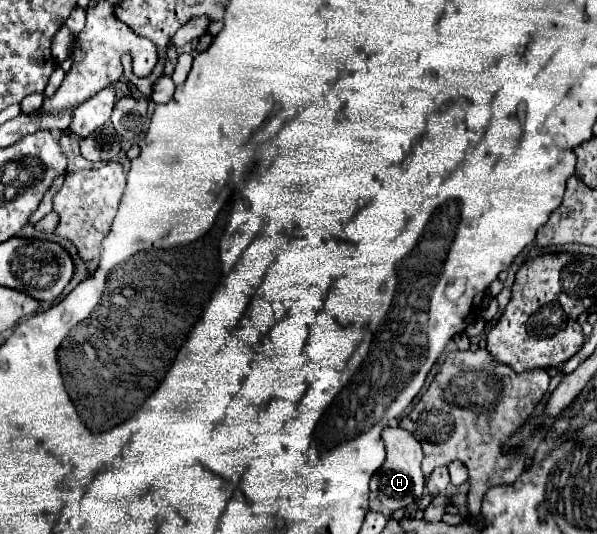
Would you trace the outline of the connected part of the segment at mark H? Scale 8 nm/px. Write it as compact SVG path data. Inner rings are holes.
M386 426L382 430L382 440L386 446L386 462L380 466L380 470L372 476L370 480L370 490L378 490L378 500L382 502L384 508L388 508L390 512L394 510L402 510L410 504L414 504L414 500L420 500L424 494L424 474L420 470L420 462L422 462L422 446L420 442L404 428L396 426Z

